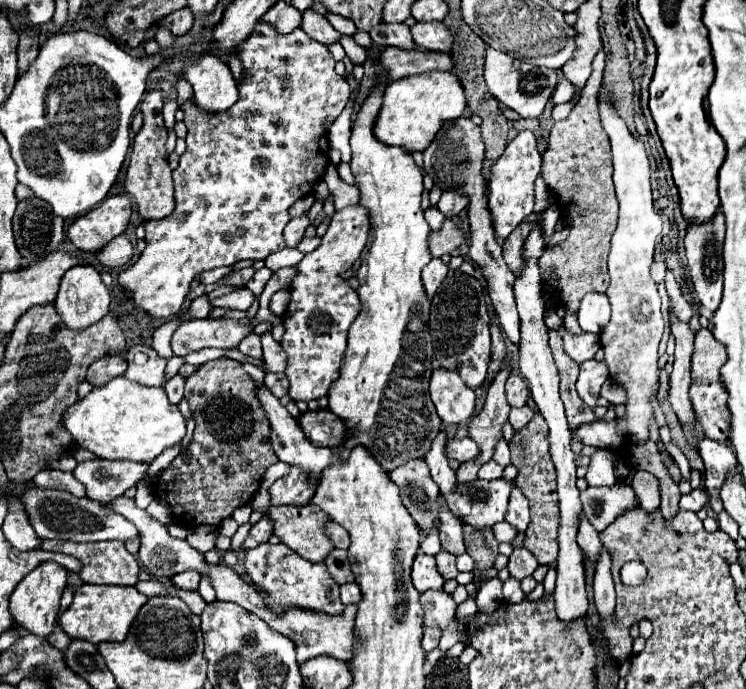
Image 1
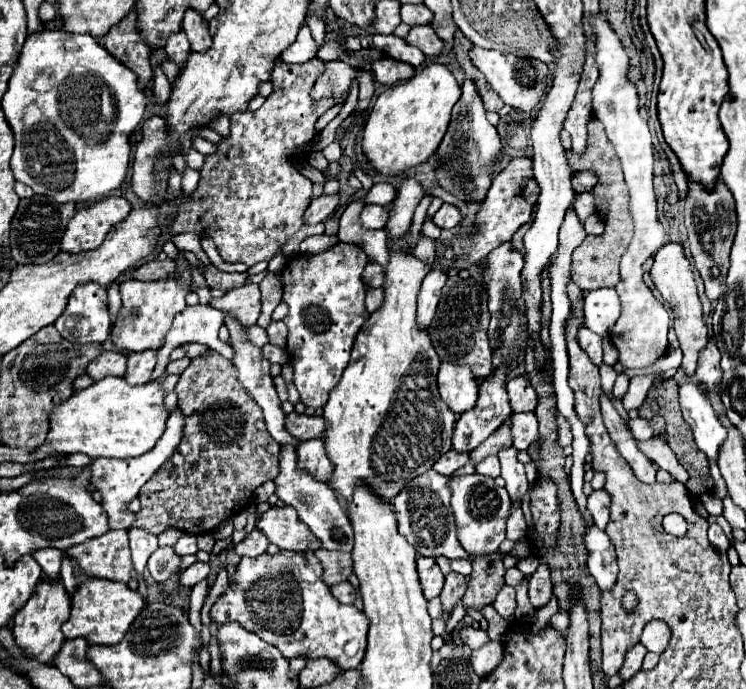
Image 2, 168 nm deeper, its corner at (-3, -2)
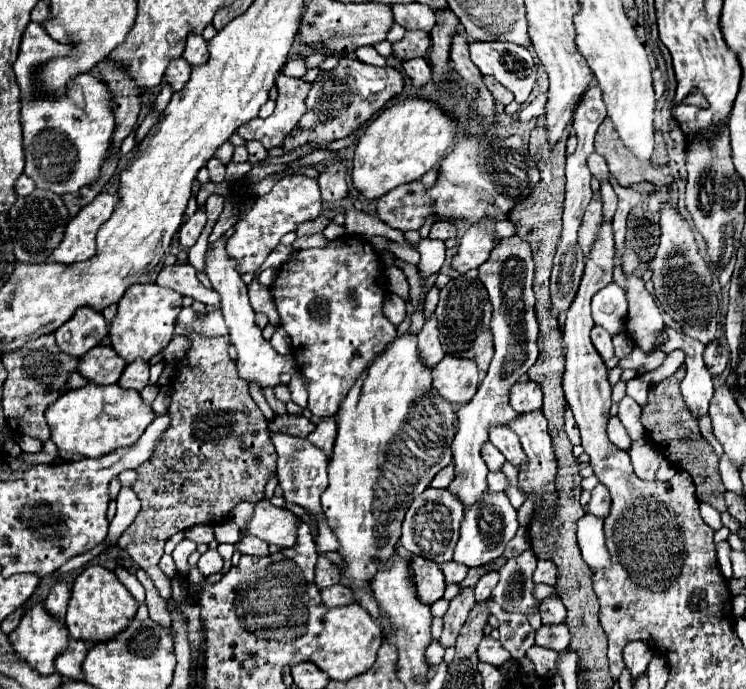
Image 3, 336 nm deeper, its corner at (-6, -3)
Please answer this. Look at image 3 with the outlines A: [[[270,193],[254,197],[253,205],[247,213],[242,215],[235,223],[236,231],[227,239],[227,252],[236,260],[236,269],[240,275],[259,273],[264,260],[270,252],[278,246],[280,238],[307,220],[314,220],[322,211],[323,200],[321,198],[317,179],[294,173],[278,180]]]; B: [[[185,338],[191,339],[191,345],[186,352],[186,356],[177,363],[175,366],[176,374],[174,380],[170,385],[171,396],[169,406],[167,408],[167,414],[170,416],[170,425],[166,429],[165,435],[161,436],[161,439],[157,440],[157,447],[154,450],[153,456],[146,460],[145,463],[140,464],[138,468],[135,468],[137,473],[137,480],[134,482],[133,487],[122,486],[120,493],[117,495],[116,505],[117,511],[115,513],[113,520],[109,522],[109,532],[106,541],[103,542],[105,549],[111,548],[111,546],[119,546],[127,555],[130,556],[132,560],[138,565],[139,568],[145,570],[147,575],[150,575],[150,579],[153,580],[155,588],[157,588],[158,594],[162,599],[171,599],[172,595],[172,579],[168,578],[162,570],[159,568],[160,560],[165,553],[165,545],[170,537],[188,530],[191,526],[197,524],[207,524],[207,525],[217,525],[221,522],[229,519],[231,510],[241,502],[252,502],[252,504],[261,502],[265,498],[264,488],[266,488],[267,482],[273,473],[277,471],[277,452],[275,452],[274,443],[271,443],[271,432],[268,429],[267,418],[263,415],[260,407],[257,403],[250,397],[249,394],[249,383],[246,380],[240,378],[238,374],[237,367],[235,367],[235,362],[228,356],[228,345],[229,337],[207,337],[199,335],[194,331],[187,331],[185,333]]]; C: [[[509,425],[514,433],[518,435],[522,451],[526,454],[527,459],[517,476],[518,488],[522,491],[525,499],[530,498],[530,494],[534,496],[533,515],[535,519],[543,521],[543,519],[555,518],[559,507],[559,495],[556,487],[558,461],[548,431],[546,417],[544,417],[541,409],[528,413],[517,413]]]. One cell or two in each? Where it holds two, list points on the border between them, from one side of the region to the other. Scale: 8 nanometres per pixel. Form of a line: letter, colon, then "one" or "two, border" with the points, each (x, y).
A: one
B: two, border (133, 487), (132, 489), (139, 499), (140, 509), (116, 541), (117, 544)
C: one

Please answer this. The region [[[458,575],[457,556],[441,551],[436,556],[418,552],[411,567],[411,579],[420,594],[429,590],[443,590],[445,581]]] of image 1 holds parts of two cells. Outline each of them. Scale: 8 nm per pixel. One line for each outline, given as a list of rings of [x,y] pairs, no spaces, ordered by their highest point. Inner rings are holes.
[[[441,551],[435,556],[437,562],[437,569],[445,581],[456,579],[458,575],[457,556]]]
[[[418,552],[411,567],[411,579],[420,594],[429,590],[443,590],[445,580],[437,569],[435,556]]]

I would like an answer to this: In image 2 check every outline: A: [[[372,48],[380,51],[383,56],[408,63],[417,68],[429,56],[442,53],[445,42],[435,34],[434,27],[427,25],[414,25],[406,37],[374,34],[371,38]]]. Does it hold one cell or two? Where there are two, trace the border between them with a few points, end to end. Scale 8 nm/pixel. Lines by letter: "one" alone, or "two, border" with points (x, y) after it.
A: two, border (403, 38), (411, 45), (416, 46), (427, 57)

